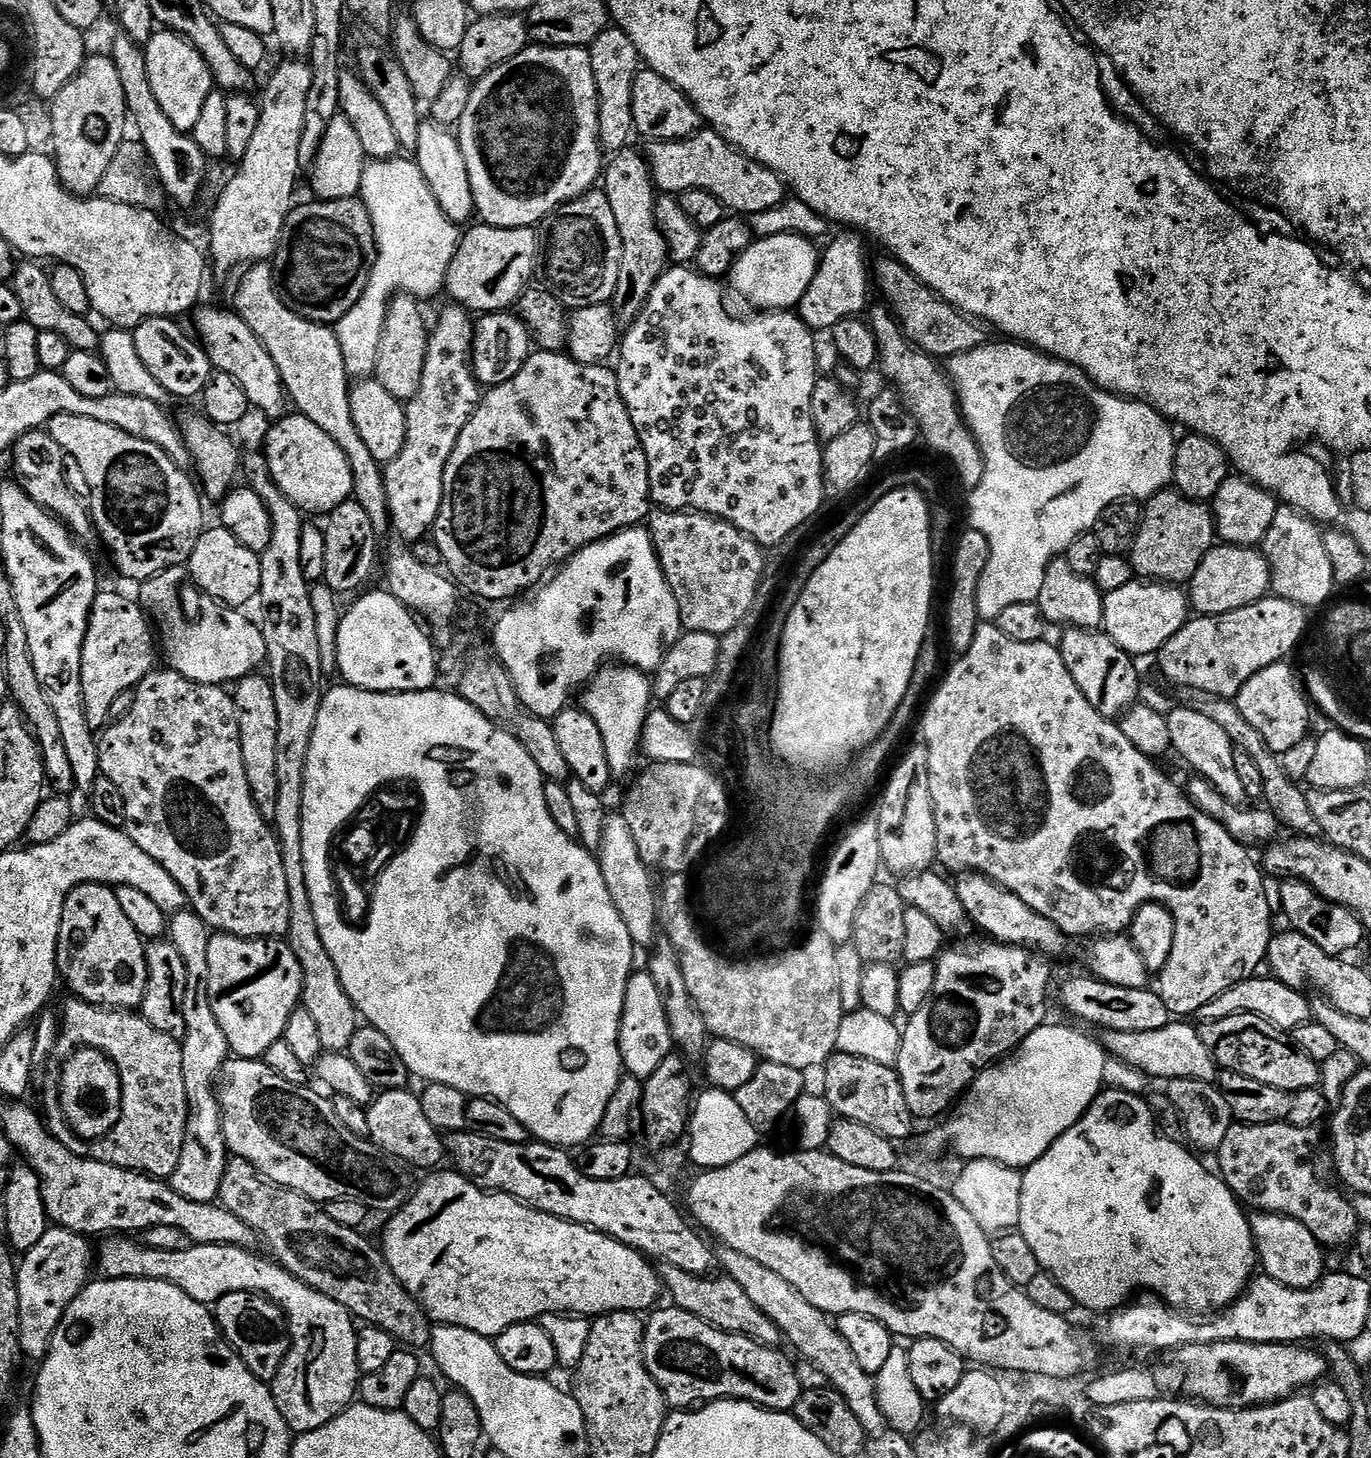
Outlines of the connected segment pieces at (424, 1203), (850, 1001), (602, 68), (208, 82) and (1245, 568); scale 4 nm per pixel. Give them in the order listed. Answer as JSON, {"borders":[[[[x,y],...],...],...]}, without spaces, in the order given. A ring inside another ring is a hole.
{"borders":[[[[455,1170],[444,1171],[433,1171],[429,1175],[432,1177],[421,1188],[419,1185],[413,1191],[407,1204],[389,1219],[392,1221],[384,1228],[384,1244],[382,1243],[386,1262],[390,1266],[390,1270],[394,1270],[398,1282],[402,1282],[405,1290],[420,1303],[421,1308],[437,1325],[449,1324],[450,1326],[465,1327],[466,1330],[476,1331],[480,1335],[495,1338],[502,1335],[506,1330],[510,1330],[510,1326],[536,1322],[541,1316],[571,1314],[595,1318],[604,1316],[607,1312],[644,1314],[657,1307],[656,1299],[659,1298],[660,1292],[662,1296],[662,1281],[659,1271],[655,1267],[651,1268],[653,1265],[650,1263],[649,1257],[645,1256],[643,1252],[636,1252],[630,1246],[626,1246],[606,1234],[595,1232],[587,1224],[575,1224],[569,1220],[539,1212],[538,1209],[522,1203],[521,1200],[507,1196],[505,1192],[488,1192]]],[[[852,943],[839,945],[836,950],[839,974],[839,989],[842,993],[842,1004],[845,1013],[842,1026],[838,1026],[838,1042],[836,1052],[854,1054],[854,1058],[870,1058],[870,1062],[878,1062],[889,1066],[895,1065],[898,1051],[898,1024],[893,1018],[882,1018],[878,1014],[870,1014],[861,1002],[862,974],[865,970],[864,960]]],[[[615,26],[602,29],[598,38],[588,48],[590,62],[594,70],[594,82],[600,95],[594,105],[594,121],[600,131],[598,143],[605,153],[618,152],[629,147],[634,136],[634,114],[632,113],[632,86],[636,73],[641,71],[640,52],[630,42],[628,35]]],[[[157,30],[148,39],[144,57],[146,74],[150,74],[150,87],[158,97],[158,106],[162,106],[166,118],[170,118],[180,132],[191,134],[206,98],[214,90],[212,71],[206,66],[202,54],[198,54],[196,47],[176,32]]],[[[1221,543],[1211,548],[1206,558],[1202,558],[1198,570],[1194,570],[1192,579],[1186,585],[1188,603],[1191,611],[1201,616],[1226,614],[1264,599],[1270,592],[1269,580],[1270,570],[1263,551]]]]}

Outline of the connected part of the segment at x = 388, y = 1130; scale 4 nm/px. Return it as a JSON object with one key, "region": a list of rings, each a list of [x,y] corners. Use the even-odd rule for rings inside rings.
{"region":[[[405,1089],[381,1091],[372,1103],[367,1105],[367,1110],[370,1122],[367,1139],[392,1159],[401,1160],[403,1164],[413,1169],[436,1170],[443,1165],[440,1163],[445,1163],[444,1136],[437,1132],[434,1126],[430,1126],[430,1121],[426,1119],[426,1113],[422,1110],[419,1095],[415,1091],[413,1093],[412,1090]]]}

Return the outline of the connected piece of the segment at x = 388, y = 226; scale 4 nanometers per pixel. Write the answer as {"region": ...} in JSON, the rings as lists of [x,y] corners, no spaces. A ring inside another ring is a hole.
{"region":[[[400,158],[395,163],[392,160],[374,160],[365,163],[359,199],[363,200],[368,208],[374,226],[376,260],[372,263],[370,282],[366,282],[366,290],[362,298],[354,302],[352,309],[334,327],[338,342],[342,346],[342,358],[346,362],[349,377],[368,378],[376,371],[378,342],[382,338],[388,303],[397,294],[425,298],[424,296],[436,296],[439,292],[443,293],[445,291],[444,279],[460,245],[462,232],[458,225],[445,214],[442,206],[438,206],[422,170],[412,158]]]}

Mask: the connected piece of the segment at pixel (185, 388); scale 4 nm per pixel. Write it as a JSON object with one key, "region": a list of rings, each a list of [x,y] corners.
{"region":[[[155,316],[136,325],[131,329],[131,334],[134,346],[138,346],[138,358],[142,358],[154,382],[158,382],[158,386],[162,386],[162,390],[166,390],[169,397],[181,396],[182,399],[188,400],[191,396],[199,397],[203,393],[214,369],[210,358],[204,352],[203,344],[197,342],[191,335],[188,337],[176,324],[179,323],[175,319]]]}

